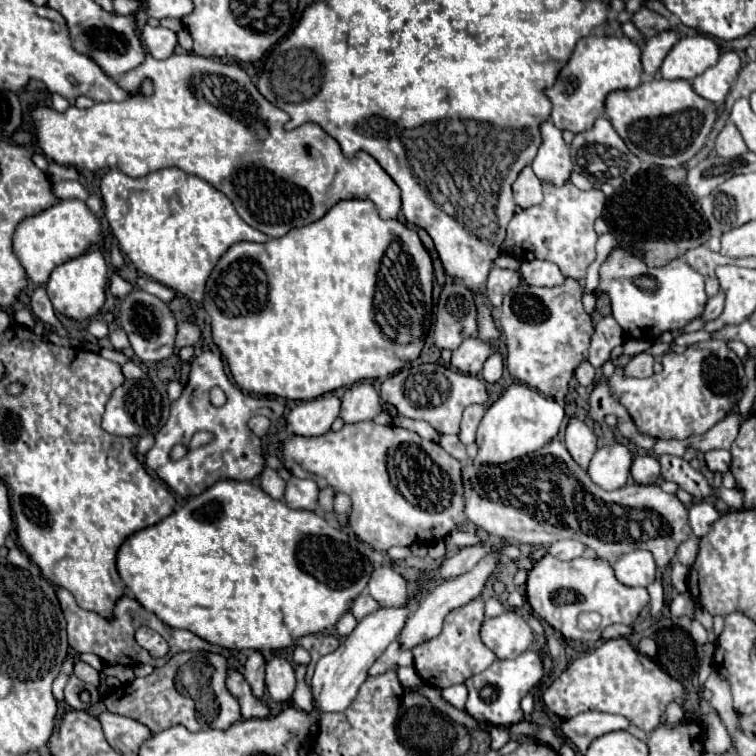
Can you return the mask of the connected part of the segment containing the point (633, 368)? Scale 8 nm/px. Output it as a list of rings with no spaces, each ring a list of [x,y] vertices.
[[[641,353],[627,363],[625,375],[653,375],[653,361],[653,355]]]

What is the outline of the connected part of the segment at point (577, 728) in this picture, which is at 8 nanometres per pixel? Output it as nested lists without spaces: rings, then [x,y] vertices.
[[[589,711],[589,713],[581,713],[577,717],[571,717],[567,721],[563,721],[561,731],[577,745],[577,749],[581,753],[587,751],[587,747],[601,735],[611,733],[611,731],[619,731],[619,729],[627,729],[631,725],[631,721],[627,717],[621,715],[611,715],[611,713],[599,713],[599,711]]]

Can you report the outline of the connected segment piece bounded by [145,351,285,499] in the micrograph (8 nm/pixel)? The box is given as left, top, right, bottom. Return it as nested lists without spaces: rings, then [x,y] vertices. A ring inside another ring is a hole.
[[[205,351],[199,357],[191,361],[191,373],[189,381],[177,401],[171,403],[171,415],[169,421],[155,433],[155,445],[145,453],[145,465],[153,469],[173,493],[179,497],[187,499],[191,495],[199,495],[205,489],[209,489],[213,483],[219,479],[237,479],[237,481],[251,481],[261,475],[265,467],[265,457],[263,457],[263,447],[261,439],[253,435],[247,427],[247,421],[251,415],[257,413],[257,409],[269,407],[269,417],[271,421],[281,419],[285,405],[281,405],[277,399],[269,397],[253,397],[249,399],[237,385],[233,385],[223,369],[223,361],[217,353]],[[211,387],[221,387],[227,395],[225,407],[213,407],[209,403],[209,389]],[[197,431],[213,431],[215,441],[201,449],[191,449],[187,455],[179,461],[171,459],[171,449],[175,445],[189,445],[191,437]]]

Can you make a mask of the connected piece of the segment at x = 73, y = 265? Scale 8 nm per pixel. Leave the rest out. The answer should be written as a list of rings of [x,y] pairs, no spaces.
[[[91,247],[85,255],[59,265],[51,273],[49,283],[47,283],[47,295],[57,313],[61,313],[69,319],[75,319],[75,321],[87,321],[87,319],[95,317],[101,311],[101,307],[105,305],[107,285],[109,285],[109,279],[107,279],[105,257],[97,247]]]

